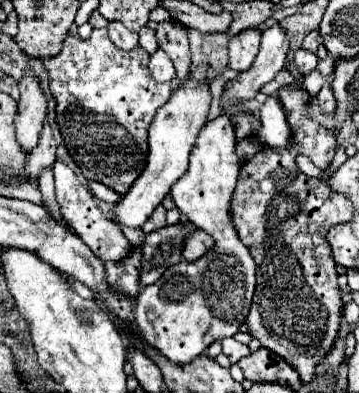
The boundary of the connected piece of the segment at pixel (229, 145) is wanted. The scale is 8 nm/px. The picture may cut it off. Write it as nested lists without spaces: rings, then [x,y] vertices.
[[[221,113],[207,121],[197,133],[187,173],[171,189],[175,207],[197,227],[213,235],[215,249],[193,263],[181,261],[169,267],[157,283],[143,287],[135,301],[133,313],[139,333],[151,347],[177,365],[193,361],[213,341],[235,335],[249,313],[255,291],[253,257],[249,257],[249,249],[241,245],[229,219],[231,197],[241,169],[235,157],[235,143],[229,115]]]

